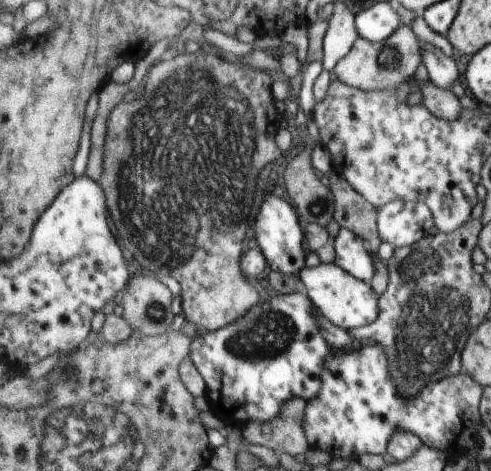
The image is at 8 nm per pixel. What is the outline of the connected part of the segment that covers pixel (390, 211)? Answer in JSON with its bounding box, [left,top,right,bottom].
[379,200,436,249]

